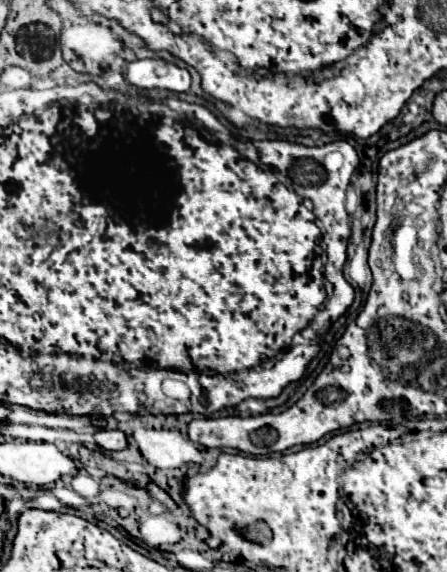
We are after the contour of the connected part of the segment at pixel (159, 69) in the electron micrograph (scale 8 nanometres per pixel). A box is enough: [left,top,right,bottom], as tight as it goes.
[125,58,191,92]

